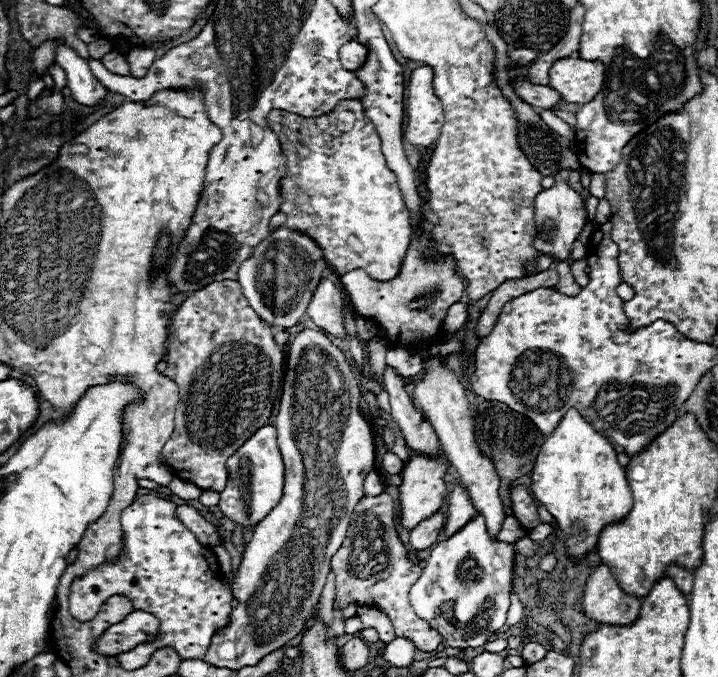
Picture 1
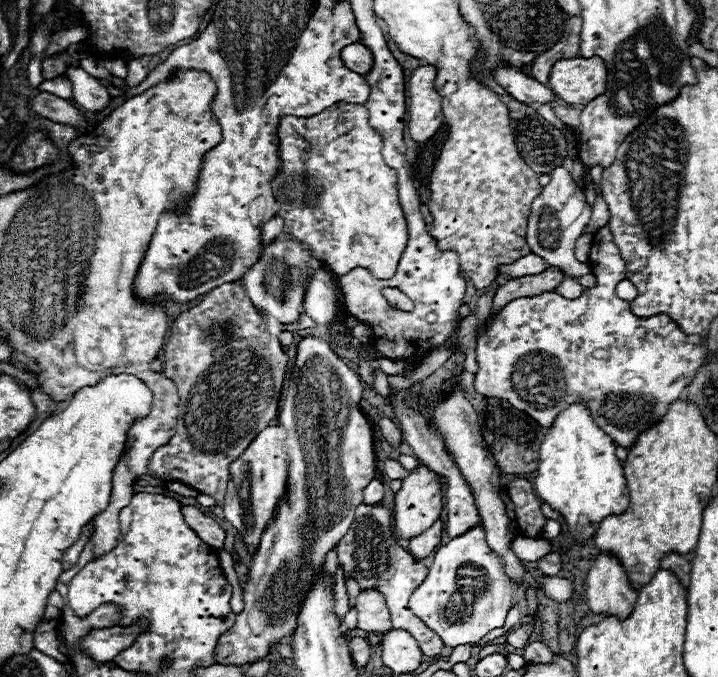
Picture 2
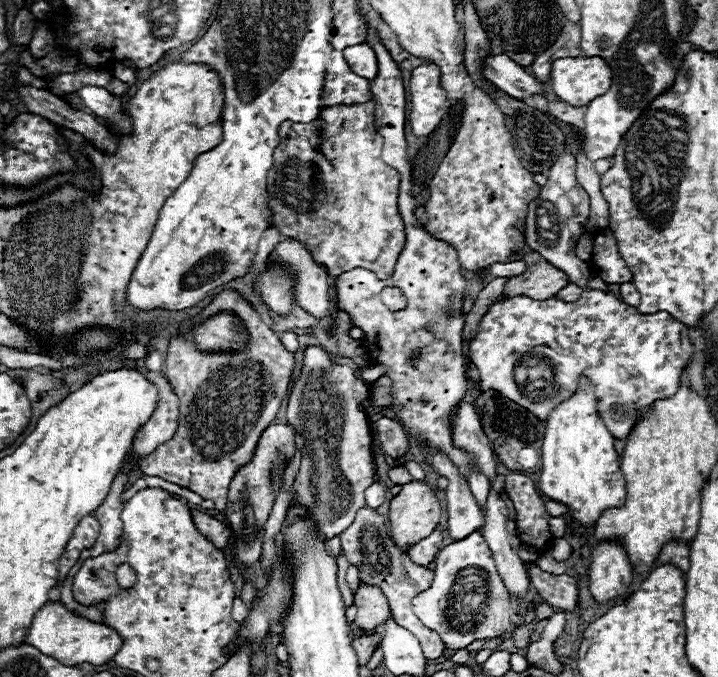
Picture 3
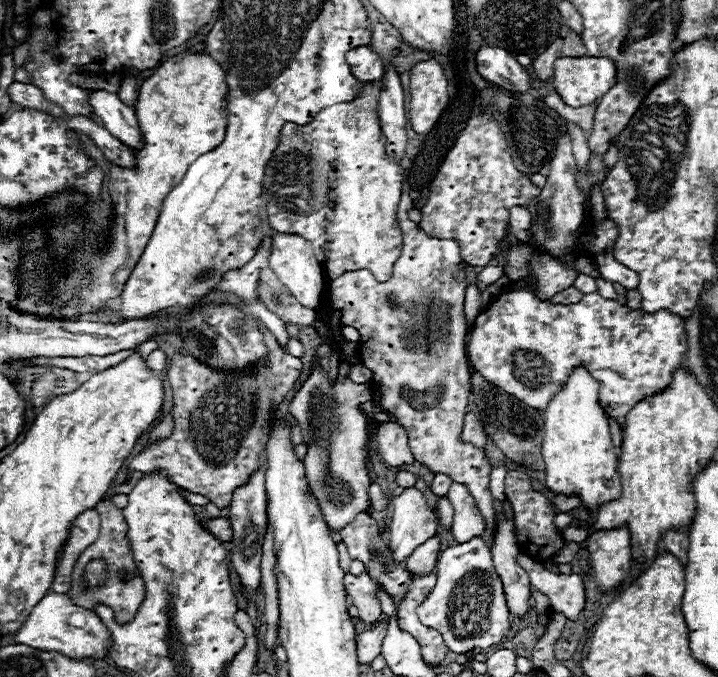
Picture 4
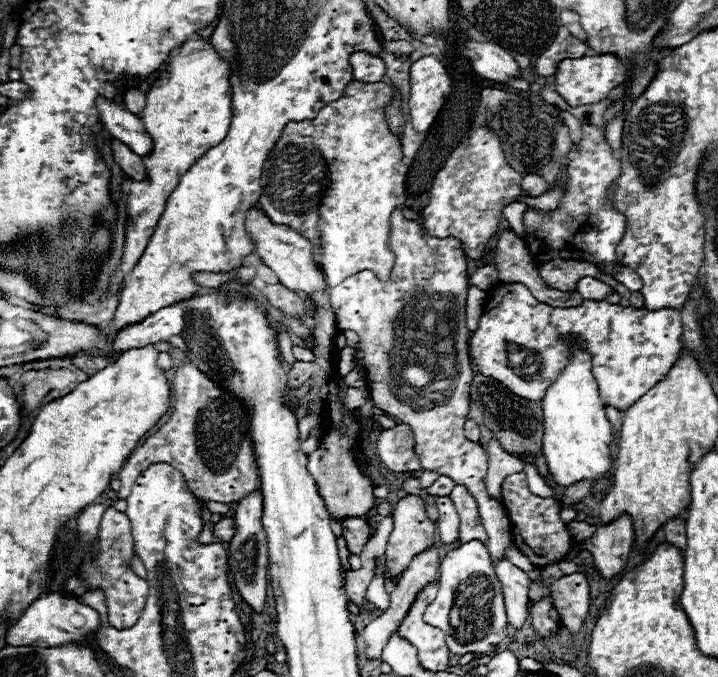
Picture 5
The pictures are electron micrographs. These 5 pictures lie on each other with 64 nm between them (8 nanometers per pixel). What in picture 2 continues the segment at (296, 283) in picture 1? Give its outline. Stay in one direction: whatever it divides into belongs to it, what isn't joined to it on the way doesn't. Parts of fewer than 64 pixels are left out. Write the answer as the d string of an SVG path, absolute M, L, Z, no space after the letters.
M274 240L272 244L268 244L258 262L242 276L244 280L244 288L248 298L252 300L252 304L258 310L268 312L270 316L274 316L278 322L282 324L290 324L294 322L302 312L302 298L304 298L304 290L308 284L308 278L312 274L314 268L322 268L322 262L316 262L310 254L310 250L306 250L306 246L302 246L296 240Z

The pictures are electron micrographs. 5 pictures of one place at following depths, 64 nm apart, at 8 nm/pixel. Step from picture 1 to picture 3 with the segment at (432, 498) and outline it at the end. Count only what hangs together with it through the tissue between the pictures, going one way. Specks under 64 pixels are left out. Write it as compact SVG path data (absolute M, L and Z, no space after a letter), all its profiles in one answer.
M428 482L404 484L402 492L396 494L390 502L390 536L394 544L400 548L406 548L430 536L430 532L434 532L434 528L440 522L440 514L442 514L442 504L432 492L432 488L428 486Z

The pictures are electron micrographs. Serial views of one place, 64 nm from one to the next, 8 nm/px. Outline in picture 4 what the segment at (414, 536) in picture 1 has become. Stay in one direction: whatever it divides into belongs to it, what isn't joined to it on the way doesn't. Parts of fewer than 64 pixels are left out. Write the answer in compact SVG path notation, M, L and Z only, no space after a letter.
M434 536L430 540L426 540L422 546L418 546L410 558L406 560L406 570L410 574L416 574L416 576L422 576L422 574L430 574L436 566L436 560L438 560L438 552L440 552L440 538Z

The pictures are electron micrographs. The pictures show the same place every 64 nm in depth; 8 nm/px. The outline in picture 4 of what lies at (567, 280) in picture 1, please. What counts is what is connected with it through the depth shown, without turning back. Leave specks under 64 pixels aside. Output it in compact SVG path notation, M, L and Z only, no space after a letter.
M574 286L568 288L568 290L556 292L556 294L550 298L552 304L578 304L578 300L582 300L582 292L578 292Z

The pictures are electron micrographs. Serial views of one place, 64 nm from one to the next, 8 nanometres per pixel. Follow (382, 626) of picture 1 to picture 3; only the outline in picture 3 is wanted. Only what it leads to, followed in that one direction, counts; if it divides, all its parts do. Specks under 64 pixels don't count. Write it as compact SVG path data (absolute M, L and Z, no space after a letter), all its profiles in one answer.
M360 582L354 594L354 604L358 608L356 624L362 630L374 630L388 618L388 600L378 586Z

